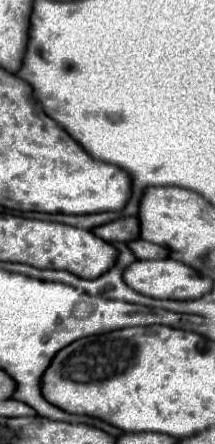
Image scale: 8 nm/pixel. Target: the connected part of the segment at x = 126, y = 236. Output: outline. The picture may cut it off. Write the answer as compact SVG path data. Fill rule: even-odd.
M127 216L127 218L119 218L115 222L97 226L93 230L93 234L107 242L133 242L133 240L141 238L141 224L137 218Z

